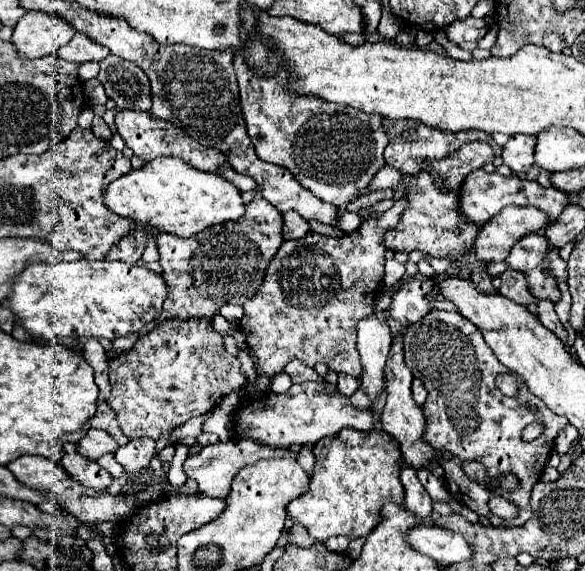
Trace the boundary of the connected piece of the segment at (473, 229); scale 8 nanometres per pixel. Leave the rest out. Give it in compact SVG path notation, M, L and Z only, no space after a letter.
M473 141L461 145L451 157L443 157L441 161L427 161L423 165L423 173L409 175L405 179L405 197L409 201L407 209L401 213L399 223L385 233L385 247L391 251L423 251L431 257L447 257L459 259L469 253L475 245L475 237L481 225L467 221L459 213L459 185L463 185L467 173L481 169L491 163L495 157L493 147L483 141Z

